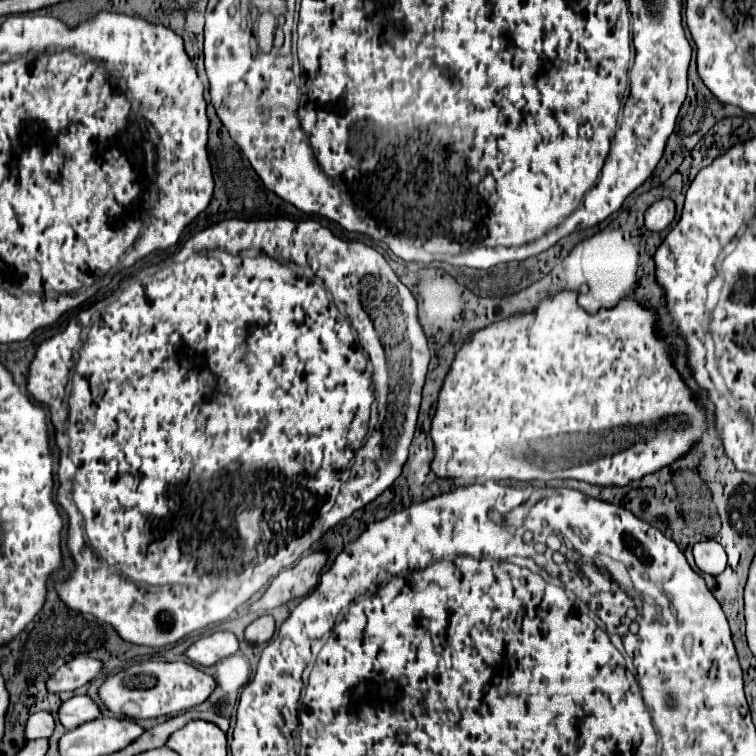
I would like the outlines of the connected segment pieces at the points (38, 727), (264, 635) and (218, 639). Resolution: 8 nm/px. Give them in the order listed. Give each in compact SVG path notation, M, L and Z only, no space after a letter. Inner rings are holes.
M38 711L28 717L24 725L24 739L40 739L40 737L50 737L54 731L54 717L46 711Z
M262 615L246 627L244 639L252 645L260 645L260 643L266 643L272 637L272 633L274 633L274 617Z
M216 631L212 635L202 637L196 643L192 643L184 651L184 657L188 657L190 661L194 661L202 667L210 667L210 665L218 663L220 659L234 655L236 651L238 651L238 639L234 637L234 633Z

